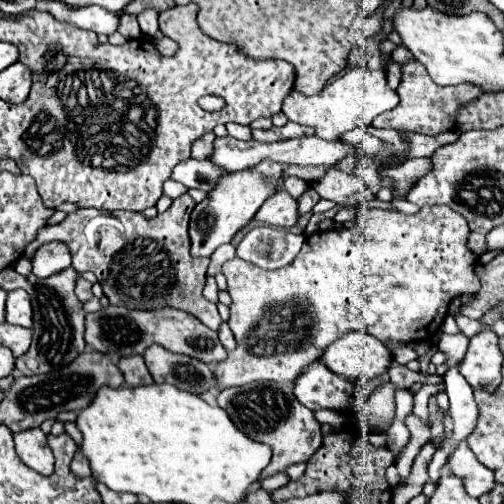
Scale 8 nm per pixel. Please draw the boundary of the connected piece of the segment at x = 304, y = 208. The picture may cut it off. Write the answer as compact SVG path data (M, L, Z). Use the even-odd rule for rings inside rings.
M309 188L297 202L299 202L299 214L307 214L307 212L311 212L311 208L319 202L321 198L319 198L319 194L313 190L313 188Z

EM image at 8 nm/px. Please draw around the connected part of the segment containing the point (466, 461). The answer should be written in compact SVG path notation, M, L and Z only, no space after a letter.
M463 440L455 452L449 456L449 466L453 470L455 476L459 476L465 484L465 490L469 496L479 498L485 492L491 492L495 486L493 480L493 472L487 470L471 452L471 448L467 446L467 442Z

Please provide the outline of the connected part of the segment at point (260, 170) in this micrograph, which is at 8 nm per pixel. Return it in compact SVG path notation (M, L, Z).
M265 160L257 164L253 170L241 170L225 176L215 190L209 192L209 196L195 206L191 212L191 222L189 222L189 240L191 240L191 254L197 258L209 258L221 244L227 244L233 240L233 236L245 228L261 204L277 192L277 180L283 172L283 166Z

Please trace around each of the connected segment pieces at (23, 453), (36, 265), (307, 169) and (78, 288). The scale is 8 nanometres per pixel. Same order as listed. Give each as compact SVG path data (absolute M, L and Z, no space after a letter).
M41 428L19 432L15 436L15 450L17 450L19 458L35 472L39 472L43 476L53 474L55 458L47 444L47 436L41 432Z
M49 242L33 254L31 264L33 264L33 274L37 278L49 278L71 266L71 254L65 248L65 244Z
M287 166L285 174L287 176L297 176L301 180L305 180L307 184L317 182L323 174L325 174L325 166Z
M77 278L77 284L75 284L75 294L81 302L87 302L93 294L91 294L91 282L87 282L85 278Z

